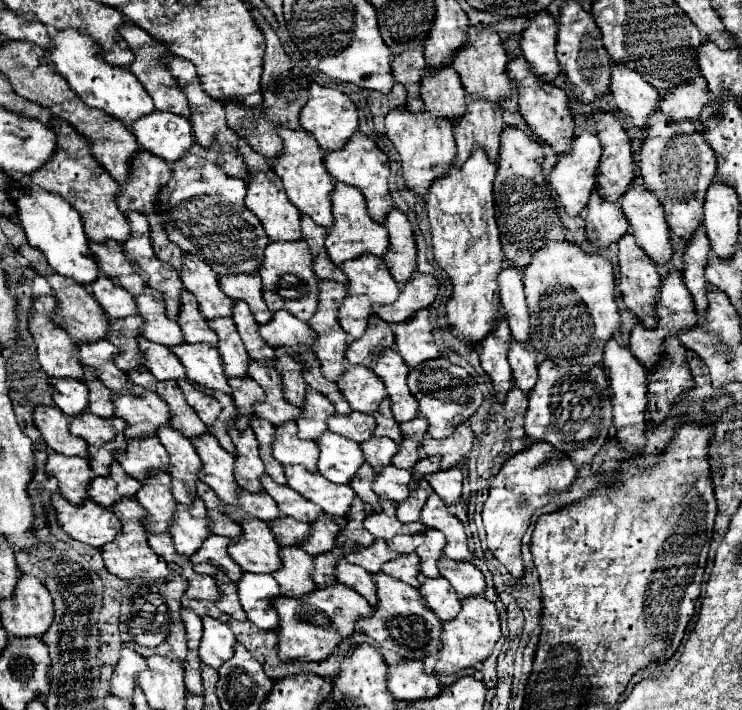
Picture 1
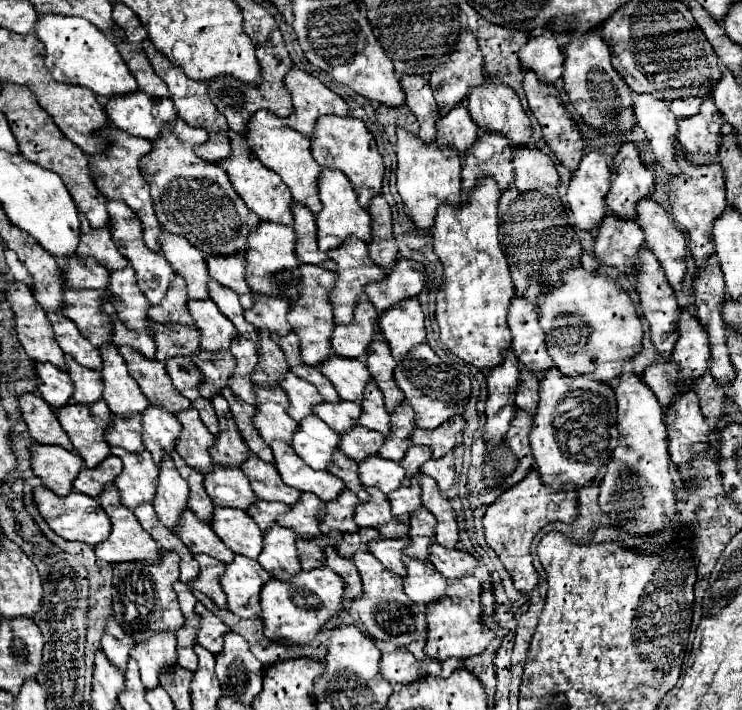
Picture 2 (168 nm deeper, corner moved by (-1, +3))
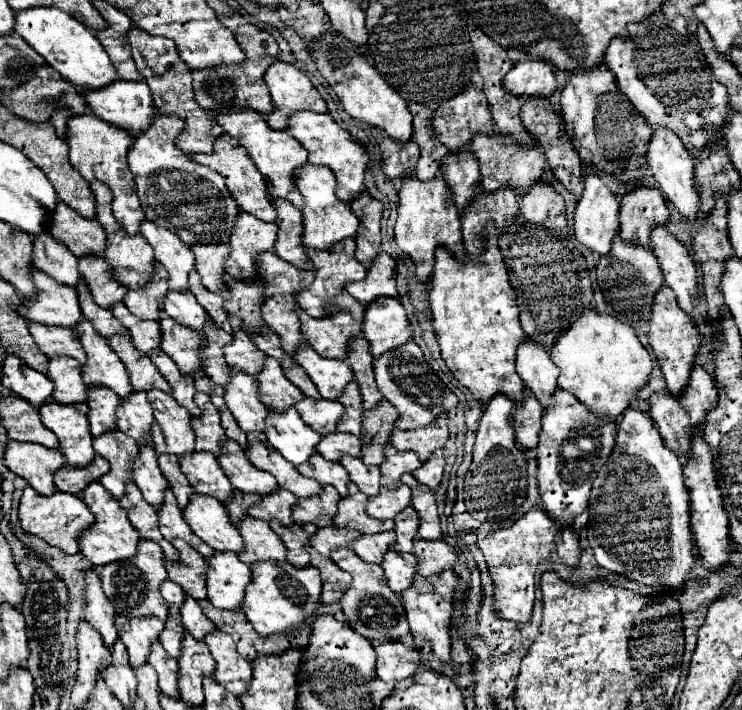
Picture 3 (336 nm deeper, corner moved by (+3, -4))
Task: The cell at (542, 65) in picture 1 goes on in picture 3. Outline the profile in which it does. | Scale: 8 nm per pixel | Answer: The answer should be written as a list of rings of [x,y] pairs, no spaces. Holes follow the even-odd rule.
[[[523,61],[505,75],[503,87],[515,97],[551,97],[557,81],[547,61]]]

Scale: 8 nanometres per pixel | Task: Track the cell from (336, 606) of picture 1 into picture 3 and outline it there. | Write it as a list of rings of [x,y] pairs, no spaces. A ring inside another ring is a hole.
[[[253,563],[251,583],[241,601],[241,611],[259,635],[281,633],[297,627],[305,617],[313,615],[321,597],[321,575],[315,567],[293,567],[285,563]]]

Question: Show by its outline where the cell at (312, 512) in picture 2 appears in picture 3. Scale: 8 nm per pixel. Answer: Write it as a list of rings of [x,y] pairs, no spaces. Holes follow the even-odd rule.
[[[285,489],[273,491],[273,495],[265,495],[257,507],[249,507],[249,517],[261,519],[261,521],[273,521],[279,519],[285,525],[293,525],[291,519],[291,505],[297,501],[297,497]]]

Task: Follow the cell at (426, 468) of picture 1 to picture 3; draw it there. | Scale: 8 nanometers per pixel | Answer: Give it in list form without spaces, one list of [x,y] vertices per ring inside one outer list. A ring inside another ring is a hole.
[[[389,447],[389,451],[385,451],[385,463],[379,465],[381,485],[389,489],[397,488],[401,475],[415,471],[419,465],[421,465],[421,461],[411,451],[401,453],[401,451],[395,451],[393,447]]]

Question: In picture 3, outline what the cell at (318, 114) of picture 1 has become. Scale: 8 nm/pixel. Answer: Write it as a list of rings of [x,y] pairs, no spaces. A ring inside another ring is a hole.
[[[275,61],[265,71],[265,83],[271,91],[273,113],[265,119],[273,129],[285,129],[287,121],[297,111],[327,113],[327,105],[319,91],[313,87],[307,75],[303,75],[295,65],[285,61]]]

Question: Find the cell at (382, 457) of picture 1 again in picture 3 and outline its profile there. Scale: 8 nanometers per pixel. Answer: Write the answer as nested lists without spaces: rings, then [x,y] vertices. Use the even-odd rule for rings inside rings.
[[[335,431],[333,435],[323,435],[321,437],[321,443],[317,445],[317,451],[329,461],[339,461],[343,455],[359,457],[361,441],[359,441],[357,435]]]

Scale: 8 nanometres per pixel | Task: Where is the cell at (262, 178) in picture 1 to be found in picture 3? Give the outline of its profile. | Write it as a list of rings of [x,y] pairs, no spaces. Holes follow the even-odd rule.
[[[223,133],[221,137],[217,137],[217,141],[213,143],[213,153],[209,153],[209,155],[189,155],[189,157],[193,161],[197,161],[199,165],[207,165],[207,167],[211,167],[213,171],[217,171],[219,175],[225,177],[225,185],[227,185],[231,197],[237,201],[239,209],[243,209],[245,213],[249,213],[249,215],[253,215],[257,219],[275,221],[277,211],[275,211],[275,205],[271,201],[271,195],[267,193],[265,179],[261,177],[261,173],[253,165],[247,151],[231,135]]]

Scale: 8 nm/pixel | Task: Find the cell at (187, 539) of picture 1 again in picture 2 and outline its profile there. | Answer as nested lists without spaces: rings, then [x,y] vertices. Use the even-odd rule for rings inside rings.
[[[169,456],[163,458],[163,466],[159,470],[159,486],[153,508],[163,526],[175,530],[181,522],[181,516],[187,508],[189,488],[183,488],[183,478],[179,476],[173,460]]]

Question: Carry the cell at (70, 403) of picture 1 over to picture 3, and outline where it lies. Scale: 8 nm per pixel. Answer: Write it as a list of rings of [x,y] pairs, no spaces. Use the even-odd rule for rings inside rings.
[[[7,355],[3,359],[3,385],[35,407],[51,401],[53,393],[51,379],[39,371],[33,371],[17,359],[17,355]]]

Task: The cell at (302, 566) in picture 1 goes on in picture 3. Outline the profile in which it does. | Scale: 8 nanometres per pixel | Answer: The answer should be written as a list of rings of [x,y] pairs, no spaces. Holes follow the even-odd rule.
[[[245,519],[245,523],[237,525],[241,537],[243,537],[243,551],[239,553],[239,559],[247,565],[253,565],[255,561],[283,561],[285,559],[285,545],[281,539],[277,539],[277,535],[273,533],[273,529],[269,527],[269,523],[261,523],[261,519]]]

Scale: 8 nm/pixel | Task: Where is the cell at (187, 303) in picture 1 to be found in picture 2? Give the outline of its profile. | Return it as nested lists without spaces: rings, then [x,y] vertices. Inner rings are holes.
[[[175,276],[175,280],[169,286],[169,292],[165,294],[165,300],[149,308],[149,318],[159,324],[165,322],[165,324],[181,324],[181,326],[195,328],[193,318],[189,316],[189,308],[187,308],[185,280],[181,280],[181,276]]]

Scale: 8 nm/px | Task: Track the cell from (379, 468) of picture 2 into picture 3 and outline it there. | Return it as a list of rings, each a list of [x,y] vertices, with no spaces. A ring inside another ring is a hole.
[[[351,455],[341,457],[339,463],[347,469],[349,479],[359,487],[359,491],[363,491],[369,497],[379,493],[379,487],[381,487],[381,483],[379,483],[379,479],[381,479],[379,467],[369,467],[359,457],[351,457]]]

